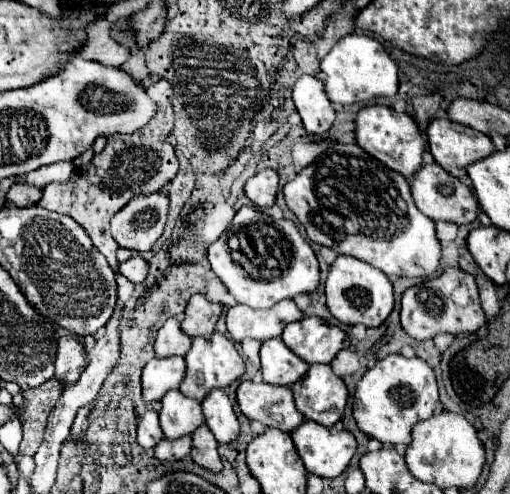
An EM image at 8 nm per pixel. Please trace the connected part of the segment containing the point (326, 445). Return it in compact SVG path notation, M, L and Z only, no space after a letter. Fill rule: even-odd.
M305 420L293 434L291 434L295 448L307 468L307 472L321 476L321 478L337 478L351 462L355 450L357 450L357 442L355 436L347 430L339 430L339 428L327 428L321 426L313 420Z

